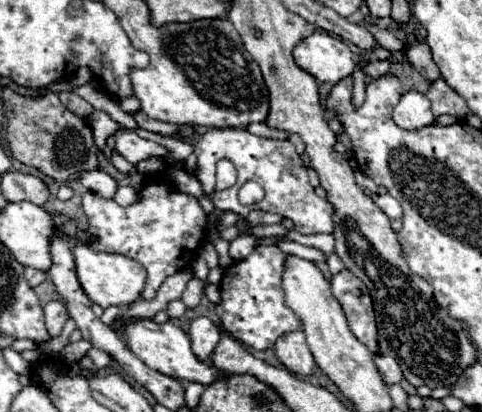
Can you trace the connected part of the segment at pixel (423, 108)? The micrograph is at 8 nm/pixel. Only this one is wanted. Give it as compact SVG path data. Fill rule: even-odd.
M407 91L403 93L401 101L393 109L393 121L401 129L421 129L427 125L433 125L435 117L431 113L429 99L419 91Z

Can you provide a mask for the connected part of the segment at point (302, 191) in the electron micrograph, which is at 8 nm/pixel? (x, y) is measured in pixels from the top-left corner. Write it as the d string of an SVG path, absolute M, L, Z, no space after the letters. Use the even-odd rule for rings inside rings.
M207 129L207 133L201 135L201 155L197 157L197 167L193 169L195 179L203 185L203 191L213 195L213 205L219 211L233 211L237 215L251 213L253 209L277 213L289 221L293 221L293 227L299 233L311 235L311 233L333 233L333 205L321 197L317 197L313 185L309 183L307 167L301 161L299 153L295 151L295 145L291 141L279 141L279 139L265 139L249 133L247 129ZM221 159L229 159L237 167L237 183L231 189L215 191L215 165ZM245 181L257 181L265 189L265 199L255 205L241 205L237 199L237 191Z

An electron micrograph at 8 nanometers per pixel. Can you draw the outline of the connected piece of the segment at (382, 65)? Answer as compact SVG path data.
M369 61L369 63L365 63L363 71L369 77L381 77L389 71L389 61Z

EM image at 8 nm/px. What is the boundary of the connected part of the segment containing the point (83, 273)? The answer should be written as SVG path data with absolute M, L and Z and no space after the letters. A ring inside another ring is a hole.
M83 243L73 245L73 257L81 289L93 303L101 307L111 307L111 305L121 307L121 305L131 305L141 295L141 289L145 285L145 267L141 263L119 253L95 251Z

